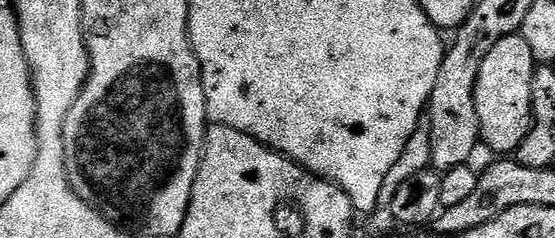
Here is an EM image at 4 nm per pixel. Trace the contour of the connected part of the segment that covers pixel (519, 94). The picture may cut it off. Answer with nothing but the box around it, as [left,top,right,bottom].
[474,34,536,154]

